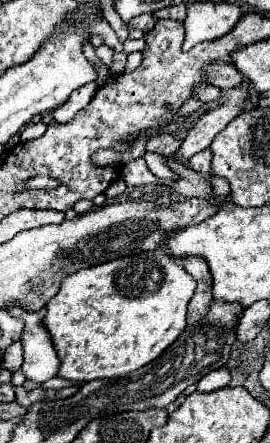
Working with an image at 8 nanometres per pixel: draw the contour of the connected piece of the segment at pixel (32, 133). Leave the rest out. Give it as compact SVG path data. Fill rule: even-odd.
M39 122L37 124L27 126L24 131L20 134L20 142L24 143L32 139L36 139L44 134L47 129L47 125Z

